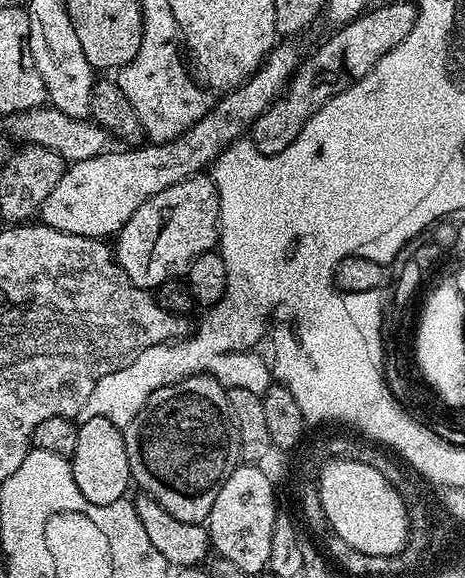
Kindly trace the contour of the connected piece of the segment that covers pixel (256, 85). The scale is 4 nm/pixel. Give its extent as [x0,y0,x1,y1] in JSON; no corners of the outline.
[40,42,299,237]

